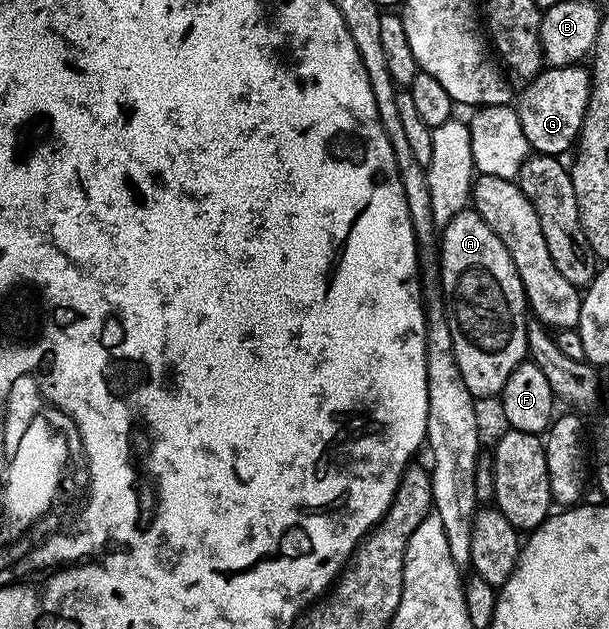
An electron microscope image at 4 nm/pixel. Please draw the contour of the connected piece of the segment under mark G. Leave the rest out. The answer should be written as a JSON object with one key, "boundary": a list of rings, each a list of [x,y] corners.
{"boundary":[[[547,65],[537,77],[525,83],[526,91],[516,98],[516,109],[524,140],[528,140],[534,154],[565,155],[565,150],[575,145],[582,132],[584,116],[590,103],[592,74],[585,65]]]}

